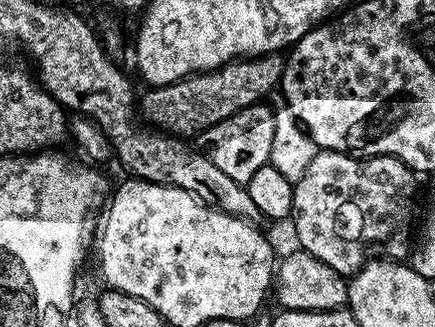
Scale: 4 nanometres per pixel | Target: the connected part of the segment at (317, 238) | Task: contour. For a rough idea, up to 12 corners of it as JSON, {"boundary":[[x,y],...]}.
{"boundary":[[317,151],[292,189],[303,251],[346,278],[407,261],[416,180]]}

